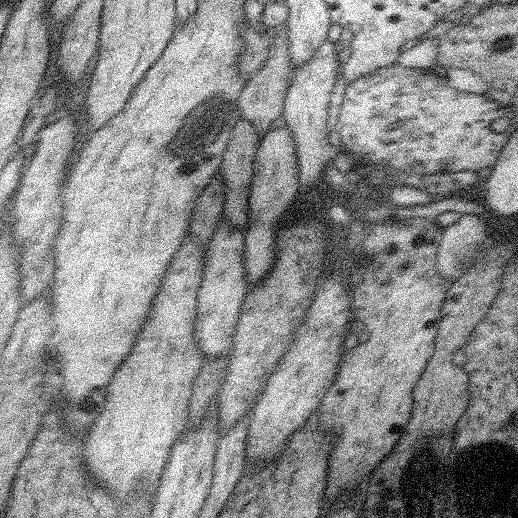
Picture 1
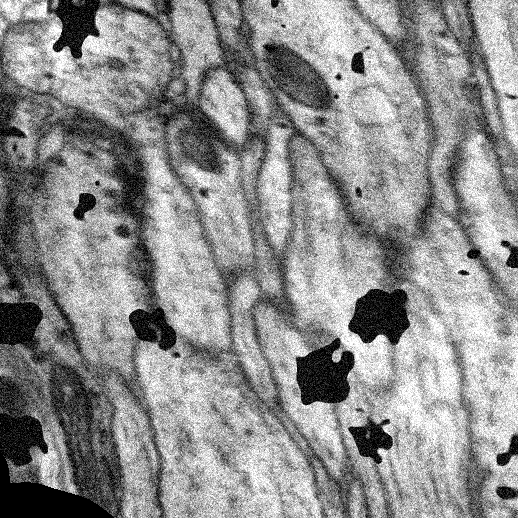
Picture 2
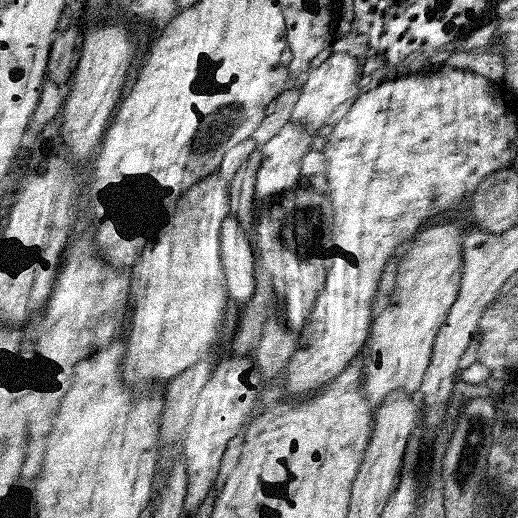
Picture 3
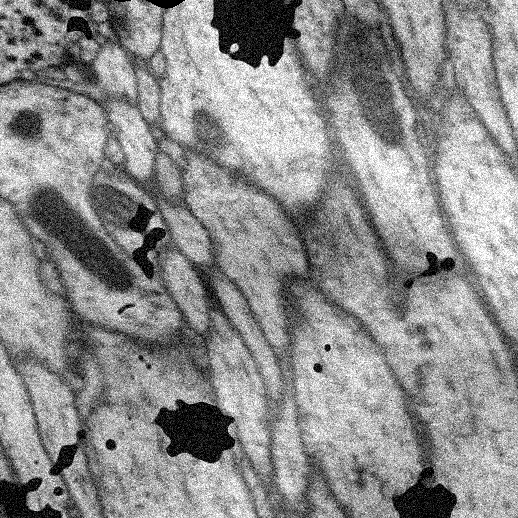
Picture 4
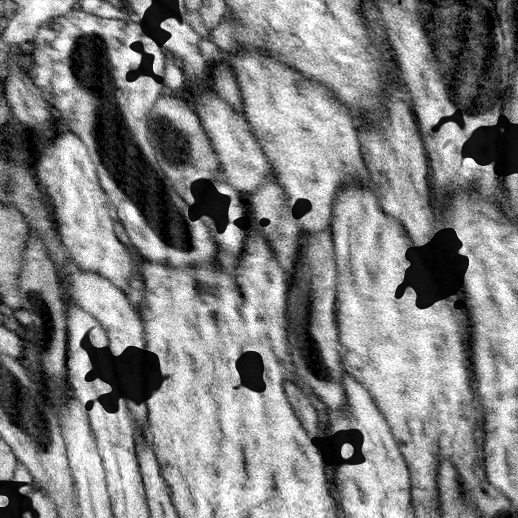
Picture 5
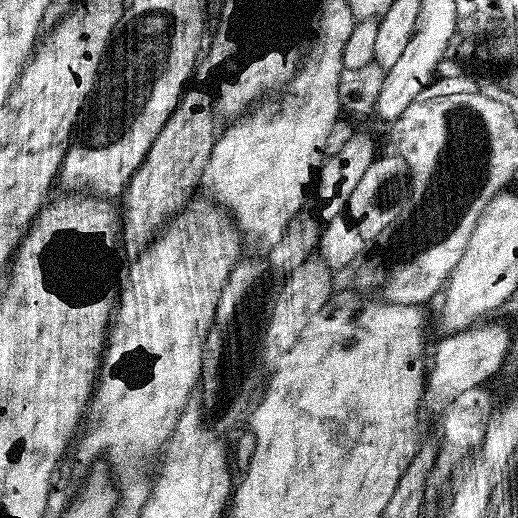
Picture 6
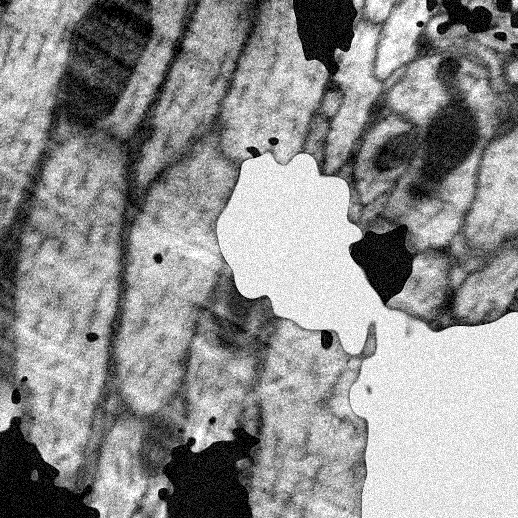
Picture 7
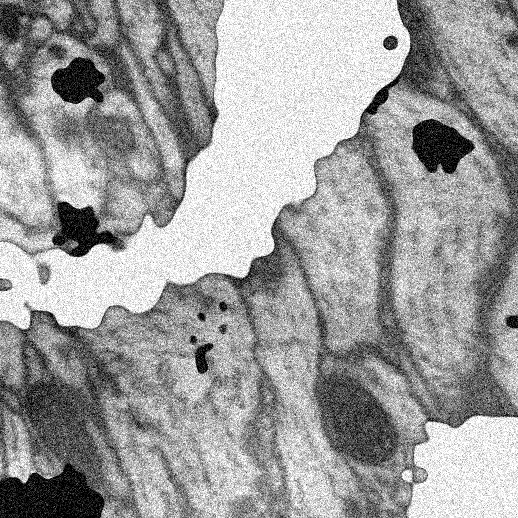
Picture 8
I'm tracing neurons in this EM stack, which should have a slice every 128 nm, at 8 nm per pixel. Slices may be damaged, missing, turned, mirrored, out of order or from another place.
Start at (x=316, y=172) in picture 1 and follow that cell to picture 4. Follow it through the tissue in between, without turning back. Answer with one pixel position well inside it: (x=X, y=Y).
(x=114, y=77)

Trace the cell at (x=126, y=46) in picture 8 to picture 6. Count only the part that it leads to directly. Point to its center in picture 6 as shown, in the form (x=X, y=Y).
(x=341, y=242)

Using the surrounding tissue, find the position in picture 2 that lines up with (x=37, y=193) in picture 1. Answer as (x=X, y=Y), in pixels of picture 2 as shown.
(x=462, y=142)

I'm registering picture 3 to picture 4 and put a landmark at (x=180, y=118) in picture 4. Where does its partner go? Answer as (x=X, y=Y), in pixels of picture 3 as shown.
(x=251, y=112)

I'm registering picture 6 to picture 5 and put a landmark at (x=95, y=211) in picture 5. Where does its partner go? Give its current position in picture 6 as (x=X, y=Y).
(x=465, y=279)

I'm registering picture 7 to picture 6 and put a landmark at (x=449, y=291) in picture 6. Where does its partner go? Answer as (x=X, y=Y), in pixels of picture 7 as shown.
(x=456, y=245)

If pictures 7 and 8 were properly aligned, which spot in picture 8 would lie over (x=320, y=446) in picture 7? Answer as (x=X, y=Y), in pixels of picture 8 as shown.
(x=218, y=418)

